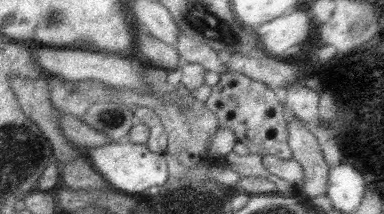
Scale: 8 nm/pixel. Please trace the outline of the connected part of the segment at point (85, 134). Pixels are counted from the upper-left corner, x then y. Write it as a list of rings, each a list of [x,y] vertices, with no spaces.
[[[60,111],[60,129],[64,133],[64,137],[68,137],[78,149],[88,149],[88,147],[102,147],[102,145],[108,145],[108,143],[116,143],[110,135],[106,133],[100,133],[92,127],[88,127],[82,119],[74,117],[74,115],[68,115],[64,111]]]

